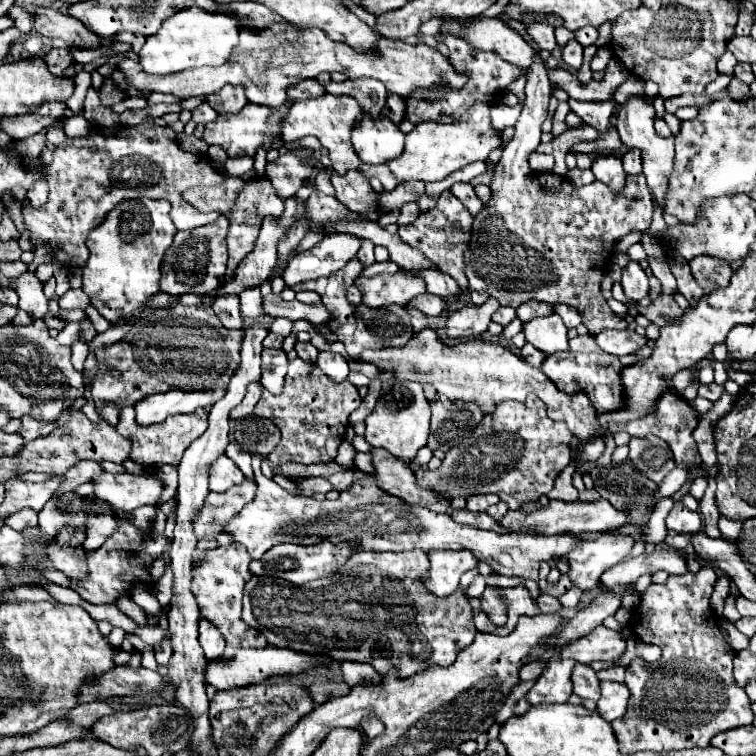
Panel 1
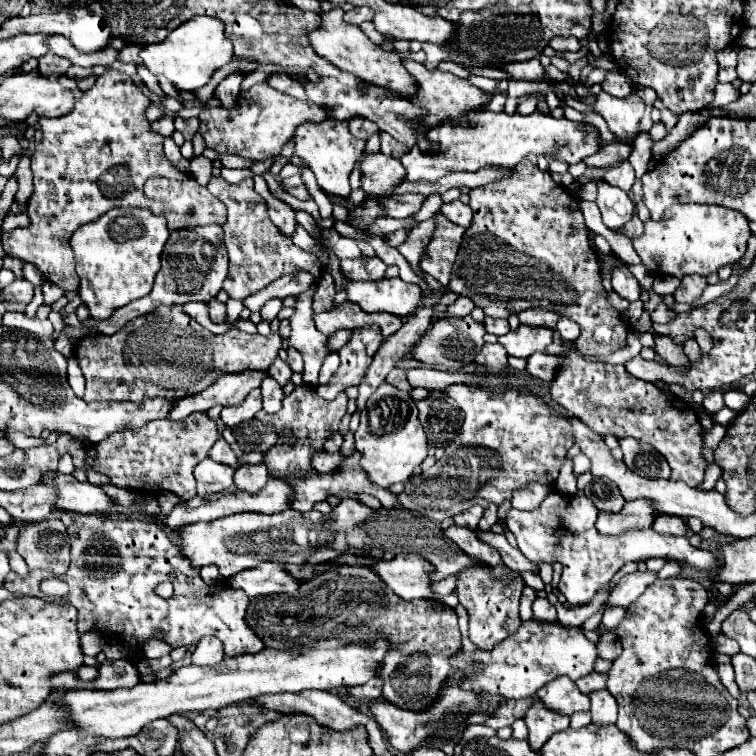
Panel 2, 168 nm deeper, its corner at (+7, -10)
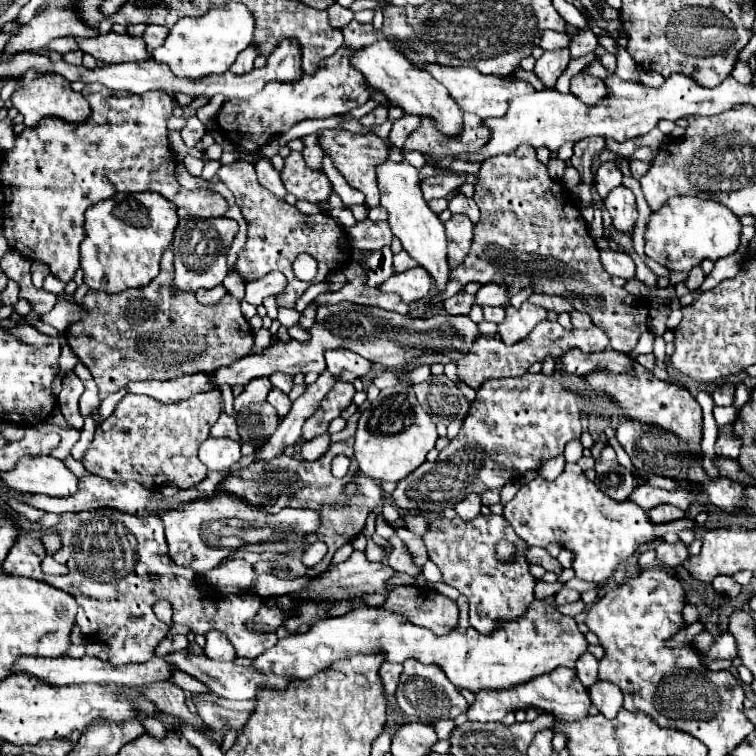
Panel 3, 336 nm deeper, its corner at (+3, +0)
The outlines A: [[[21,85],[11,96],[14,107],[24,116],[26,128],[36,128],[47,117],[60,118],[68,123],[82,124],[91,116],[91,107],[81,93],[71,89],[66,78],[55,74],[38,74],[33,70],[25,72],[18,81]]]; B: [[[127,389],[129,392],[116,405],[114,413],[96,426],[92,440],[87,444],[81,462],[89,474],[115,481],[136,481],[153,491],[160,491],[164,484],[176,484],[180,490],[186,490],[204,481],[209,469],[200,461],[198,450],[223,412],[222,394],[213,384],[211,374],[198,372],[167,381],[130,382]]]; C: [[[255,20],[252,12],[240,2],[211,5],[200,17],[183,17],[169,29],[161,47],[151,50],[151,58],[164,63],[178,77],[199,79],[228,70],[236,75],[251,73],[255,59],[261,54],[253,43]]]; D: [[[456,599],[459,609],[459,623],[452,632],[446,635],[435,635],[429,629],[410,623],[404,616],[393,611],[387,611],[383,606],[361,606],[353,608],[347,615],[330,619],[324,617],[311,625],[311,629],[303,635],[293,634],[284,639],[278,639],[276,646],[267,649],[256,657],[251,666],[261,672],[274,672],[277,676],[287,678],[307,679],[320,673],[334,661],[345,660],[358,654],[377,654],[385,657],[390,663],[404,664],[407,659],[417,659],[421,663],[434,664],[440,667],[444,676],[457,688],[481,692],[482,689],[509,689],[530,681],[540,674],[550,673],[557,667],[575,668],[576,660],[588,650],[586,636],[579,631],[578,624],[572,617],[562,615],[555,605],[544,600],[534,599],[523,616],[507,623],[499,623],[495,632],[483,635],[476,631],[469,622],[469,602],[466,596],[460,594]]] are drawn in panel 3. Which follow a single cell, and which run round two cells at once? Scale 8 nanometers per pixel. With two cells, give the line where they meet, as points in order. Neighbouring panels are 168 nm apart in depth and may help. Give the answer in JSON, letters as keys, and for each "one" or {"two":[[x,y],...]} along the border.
{"A":"one","B":{"two":[[215,387],[171,403],[162,402],[145,393],[129,392]]},"C":{"two":[[252,43],[236,57],[229,69]]},"D":"one"}

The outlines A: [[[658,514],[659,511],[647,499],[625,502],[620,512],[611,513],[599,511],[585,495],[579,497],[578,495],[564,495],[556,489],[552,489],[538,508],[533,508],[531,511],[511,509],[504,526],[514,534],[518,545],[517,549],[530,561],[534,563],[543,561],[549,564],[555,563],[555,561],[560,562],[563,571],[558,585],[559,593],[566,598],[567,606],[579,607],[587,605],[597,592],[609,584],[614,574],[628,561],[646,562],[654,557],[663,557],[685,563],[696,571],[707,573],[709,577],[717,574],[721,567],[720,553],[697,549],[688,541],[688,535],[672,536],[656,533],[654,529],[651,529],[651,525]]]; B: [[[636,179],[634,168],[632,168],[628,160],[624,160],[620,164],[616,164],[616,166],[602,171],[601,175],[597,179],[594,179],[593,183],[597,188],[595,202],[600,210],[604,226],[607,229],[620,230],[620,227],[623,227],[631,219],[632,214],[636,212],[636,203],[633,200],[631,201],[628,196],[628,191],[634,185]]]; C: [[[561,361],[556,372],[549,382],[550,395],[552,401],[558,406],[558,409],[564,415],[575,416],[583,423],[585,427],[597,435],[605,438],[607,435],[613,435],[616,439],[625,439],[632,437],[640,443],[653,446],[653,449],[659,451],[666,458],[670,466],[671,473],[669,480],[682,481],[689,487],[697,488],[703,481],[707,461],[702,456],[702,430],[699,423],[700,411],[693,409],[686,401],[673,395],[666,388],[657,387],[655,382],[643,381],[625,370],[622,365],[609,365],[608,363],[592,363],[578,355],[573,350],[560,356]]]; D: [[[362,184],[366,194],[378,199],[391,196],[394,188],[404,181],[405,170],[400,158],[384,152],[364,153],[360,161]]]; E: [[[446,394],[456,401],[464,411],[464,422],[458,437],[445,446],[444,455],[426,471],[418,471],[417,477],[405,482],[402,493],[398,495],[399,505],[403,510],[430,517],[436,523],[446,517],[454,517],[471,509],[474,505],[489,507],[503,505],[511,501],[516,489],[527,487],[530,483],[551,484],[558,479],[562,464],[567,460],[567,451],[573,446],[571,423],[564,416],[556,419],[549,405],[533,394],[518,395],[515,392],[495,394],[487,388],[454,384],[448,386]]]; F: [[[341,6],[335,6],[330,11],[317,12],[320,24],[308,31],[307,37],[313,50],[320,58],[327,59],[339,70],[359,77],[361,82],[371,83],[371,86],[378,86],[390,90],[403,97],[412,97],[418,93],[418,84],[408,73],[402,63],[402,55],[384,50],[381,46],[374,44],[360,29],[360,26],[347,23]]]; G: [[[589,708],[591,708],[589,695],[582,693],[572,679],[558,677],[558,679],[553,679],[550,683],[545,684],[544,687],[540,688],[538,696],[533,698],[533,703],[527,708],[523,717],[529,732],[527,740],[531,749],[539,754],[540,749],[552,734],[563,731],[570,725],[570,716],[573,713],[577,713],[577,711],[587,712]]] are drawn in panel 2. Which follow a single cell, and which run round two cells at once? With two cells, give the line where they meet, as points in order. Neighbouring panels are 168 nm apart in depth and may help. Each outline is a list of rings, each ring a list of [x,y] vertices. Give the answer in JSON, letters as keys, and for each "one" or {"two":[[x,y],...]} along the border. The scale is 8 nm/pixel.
{"A":{"two":[[599,511],[594,525],[602,534],[618,535],[628,530],[650,528]]},"B":{"two":[[599,177],[613,185],[627,192]]},"C":"one","D":"one","E":"one","F":"one","G":{"two":[[538,696],[551,709],[569,716]]}}

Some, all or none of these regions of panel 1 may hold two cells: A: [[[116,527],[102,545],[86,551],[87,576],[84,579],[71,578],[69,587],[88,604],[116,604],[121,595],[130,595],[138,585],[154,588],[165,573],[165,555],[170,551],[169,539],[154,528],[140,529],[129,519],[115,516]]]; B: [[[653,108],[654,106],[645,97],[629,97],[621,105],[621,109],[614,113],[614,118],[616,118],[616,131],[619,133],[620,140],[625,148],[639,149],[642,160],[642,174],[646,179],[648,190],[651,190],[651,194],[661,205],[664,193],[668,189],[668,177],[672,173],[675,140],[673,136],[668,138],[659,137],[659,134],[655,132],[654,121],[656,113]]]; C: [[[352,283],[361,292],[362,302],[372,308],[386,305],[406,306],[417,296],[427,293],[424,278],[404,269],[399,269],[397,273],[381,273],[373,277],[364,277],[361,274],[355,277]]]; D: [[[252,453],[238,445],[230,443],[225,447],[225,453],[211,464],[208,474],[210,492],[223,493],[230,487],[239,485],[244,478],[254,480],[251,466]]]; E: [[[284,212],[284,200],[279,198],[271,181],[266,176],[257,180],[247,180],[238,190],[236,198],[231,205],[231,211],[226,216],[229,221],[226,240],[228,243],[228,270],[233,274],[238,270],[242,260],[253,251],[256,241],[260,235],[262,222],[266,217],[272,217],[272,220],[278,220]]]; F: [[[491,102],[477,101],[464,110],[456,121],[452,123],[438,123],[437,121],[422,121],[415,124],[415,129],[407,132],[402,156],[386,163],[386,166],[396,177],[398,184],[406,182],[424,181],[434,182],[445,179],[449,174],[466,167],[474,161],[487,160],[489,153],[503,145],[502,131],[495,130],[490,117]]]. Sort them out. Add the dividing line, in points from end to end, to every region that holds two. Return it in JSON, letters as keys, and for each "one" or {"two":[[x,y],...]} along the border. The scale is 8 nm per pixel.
{"A":"one","B":"one","C":"one","D":{"two":[[224,455],[236,466],[245,477]]},"E":"one","F":"one"}

